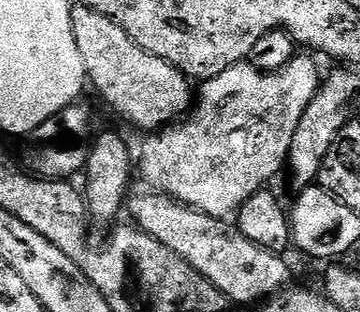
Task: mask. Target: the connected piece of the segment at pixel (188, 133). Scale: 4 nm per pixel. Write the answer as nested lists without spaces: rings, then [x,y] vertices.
[[[297,55],[292,62],[281,69],[273,69],[265,71],[257,69],[255,64],[241,63],[226,67],[226,71],[222,71],[222,75],[214,75],[209,81],[203,82],[198,89],[198,96],[194,101],[194,108],[190,115],[185,116],[179,123],[173,123],[159,131],[153,132],[144,141],[144,154],[139,154],[138,169],[144,172],[144,177],[149,181],[149,186],[155,187],[159,192],[167,193],[168,196],[180,201],[183,205],[187,205],[190,209],[198,209],[203,213],[208,213],[211,217],[221,219],[227,218],[229,215],[235,214],[240,206],[246,203],[246,199],[253,197],[255,193],[261,192],[265,188],[264,185],[279,169],[285,168],[288,152],[290,151],[290,143],[294,143],[294,133],[298,131],[298,125],[302,123],[302,115],[306,115],[306,107],[310,107],[310,99],[314,99],[314,95],[319,91],[322,84],[322,72],[316,66],[316,61],[312,57],[304,57]]]

